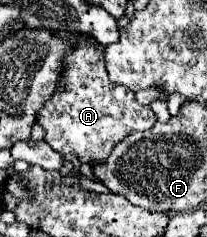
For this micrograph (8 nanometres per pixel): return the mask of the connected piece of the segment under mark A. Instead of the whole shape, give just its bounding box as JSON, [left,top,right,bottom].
[37,41,157,161]

